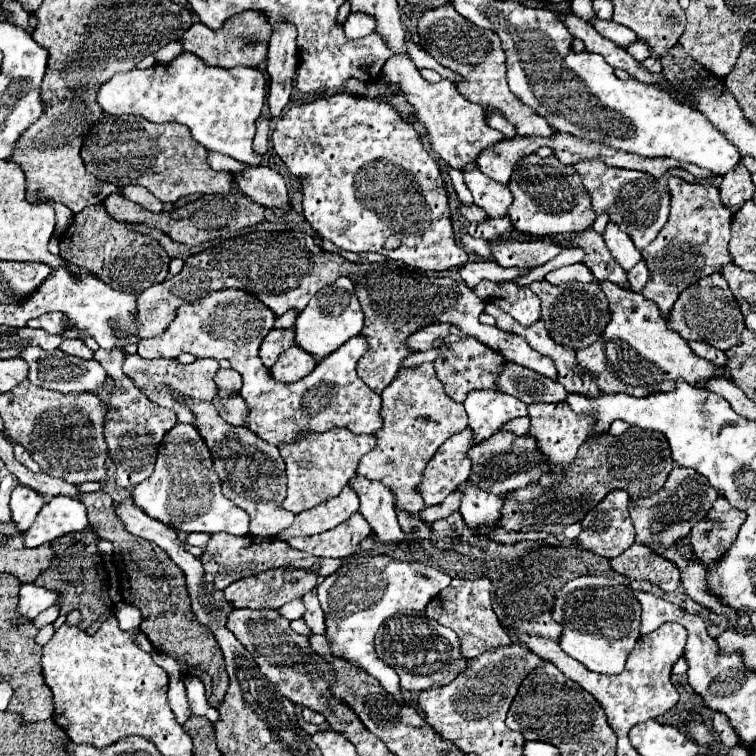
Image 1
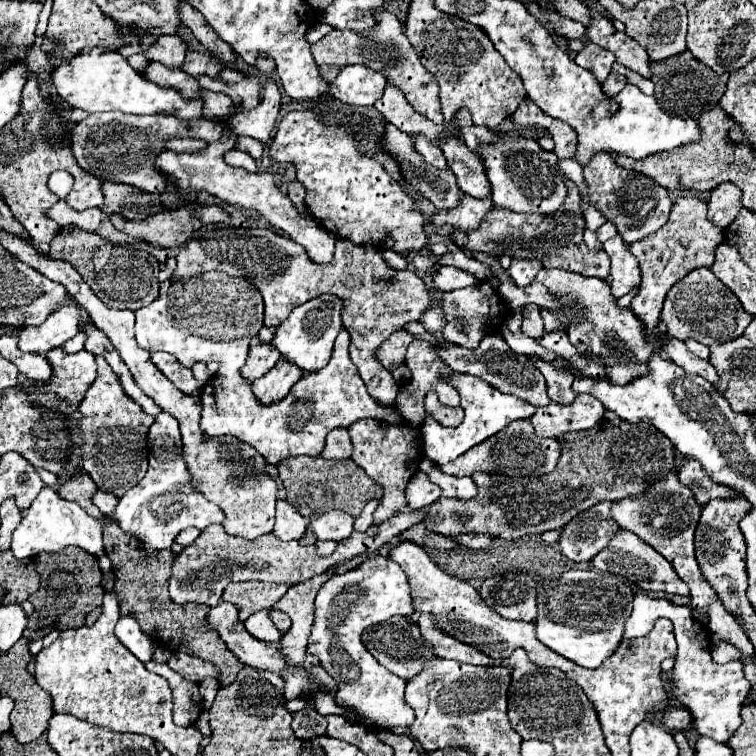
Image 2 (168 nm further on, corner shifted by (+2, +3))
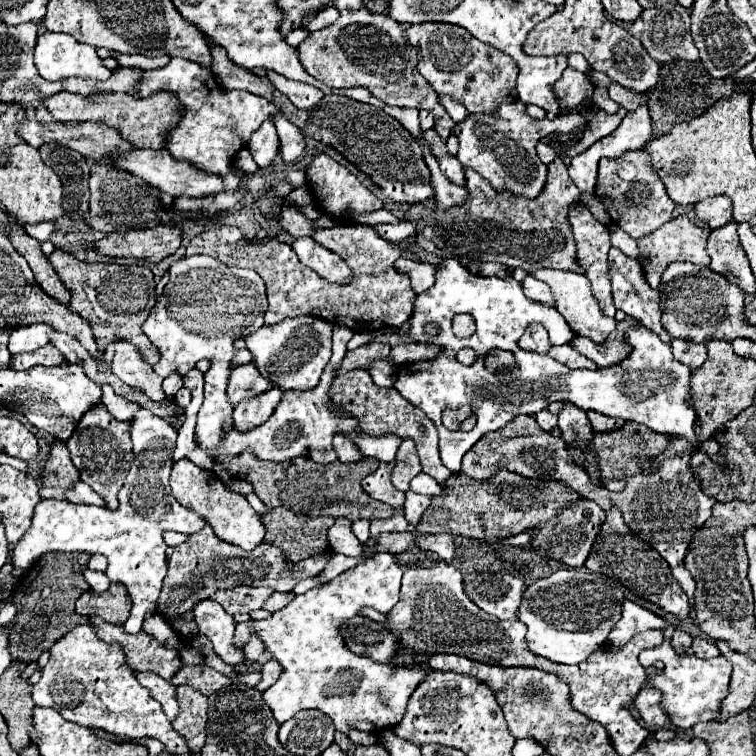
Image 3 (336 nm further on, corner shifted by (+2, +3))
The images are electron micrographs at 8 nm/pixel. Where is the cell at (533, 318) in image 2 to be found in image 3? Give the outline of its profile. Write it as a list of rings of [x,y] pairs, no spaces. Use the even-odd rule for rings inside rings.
[[[532,323],[532,325],[524,331],[524,335],[520,337],[518,345],[520,345],[520,349],[524,349],[524,351],[536,351],[536,353],[548,353],[550,347],[552,347],[546,329],[544,329],[542,325],[538,325],[538,323]]]

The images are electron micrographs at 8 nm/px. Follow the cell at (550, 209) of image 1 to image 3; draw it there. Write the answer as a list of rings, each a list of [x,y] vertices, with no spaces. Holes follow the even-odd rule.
[[[514,101],[500,105],[496,113],[470,113],[464,123],[454,125],[452,133],[460,141],[456,157],[464,167],[472,167],[474,171],[478,171],[496,191],[512,191],[516,195],[534,199],[544,189],[548,173],[546,165],[542,165],[536,155],[538,141],[564,133],[576,133],[578,137],[582,137],[584,119],[580,113],[558,115],[554,121],[532,119],[526,115],[526,105],[522,101]]]

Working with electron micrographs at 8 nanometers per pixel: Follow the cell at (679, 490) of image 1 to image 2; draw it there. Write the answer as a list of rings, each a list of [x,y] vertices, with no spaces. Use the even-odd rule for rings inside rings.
[[[686,461],[678,469],[678,481],[692,491],[692,495],[694,495],[694,499],[696,499],[698,505],[706,505],[714,497],[718,497],[718,499],[740,497],[738,493],[732,493],[728,487],[724,487],[724,485],[714,483],[712,479],[708,479],[702,473],[702,467],[700,467],[698,461]]]

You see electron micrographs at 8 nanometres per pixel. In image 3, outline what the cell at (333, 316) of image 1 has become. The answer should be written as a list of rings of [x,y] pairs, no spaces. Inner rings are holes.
[[[314,315],[284,319],[276,325],[262,325],[256,333],[244,337],[246,349],[254,357],[254,365],[262,377],[268,377],[282,391],[308,391],[320,381],[320,375],[332,355],[332,323]]]

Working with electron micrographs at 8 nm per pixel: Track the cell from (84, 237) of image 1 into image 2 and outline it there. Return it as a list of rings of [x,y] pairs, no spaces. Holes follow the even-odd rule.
[[[68,225],[68,229],[62,229],[56,235],[56,239],[50,243],[50,253],[52,253],[52,259],[62,259],[72,263],[76,271],[84,277],[84,281],[92,287],[92,291],[108,307],[136,311],[144,305],[150,305],[158,297],[160,263],[148,251],[114,245],[112,241],[96,233],[82,231],[76,225]]]

